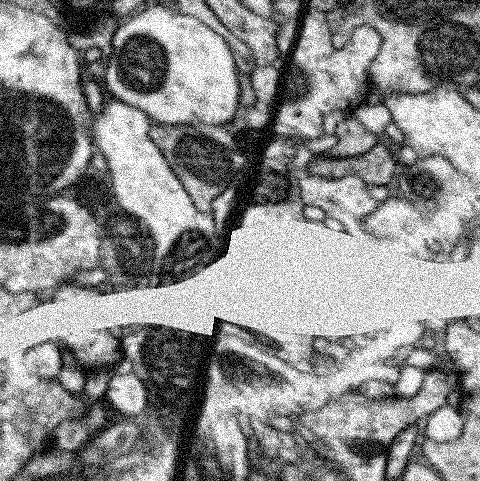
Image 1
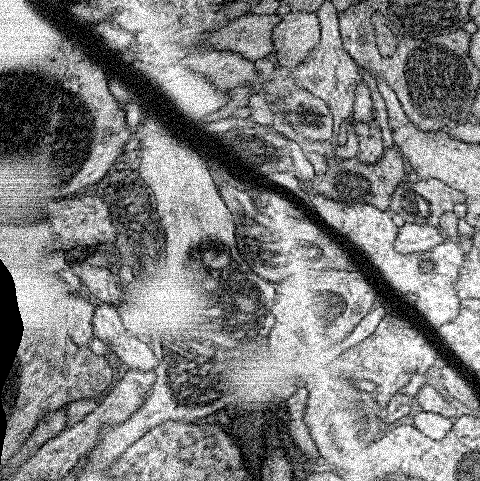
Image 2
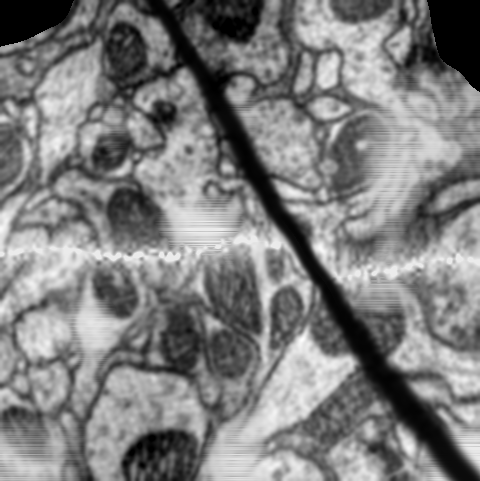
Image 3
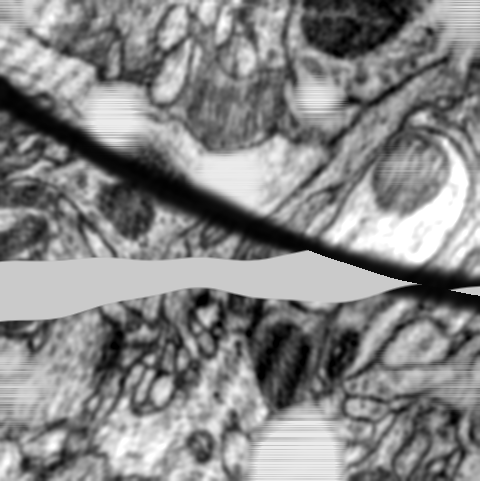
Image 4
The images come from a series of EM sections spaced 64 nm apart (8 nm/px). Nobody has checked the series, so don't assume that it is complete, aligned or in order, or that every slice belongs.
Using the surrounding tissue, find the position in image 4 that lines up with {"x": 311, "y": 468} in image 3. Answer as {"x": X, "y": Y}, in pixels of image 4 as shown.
{"x": 298, "y": 56}

